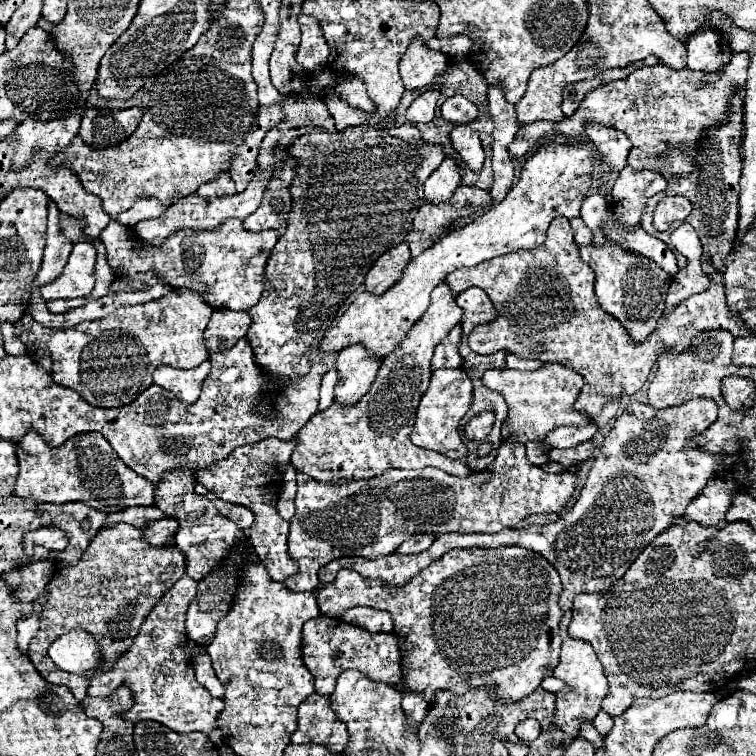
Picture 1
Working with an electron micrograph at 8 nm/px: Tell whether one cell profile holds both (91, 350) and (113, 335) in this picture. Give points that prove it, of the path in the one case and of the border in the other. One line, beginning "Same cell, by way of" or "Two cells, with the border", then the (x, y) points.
Same cell, by way of (107, 338)

